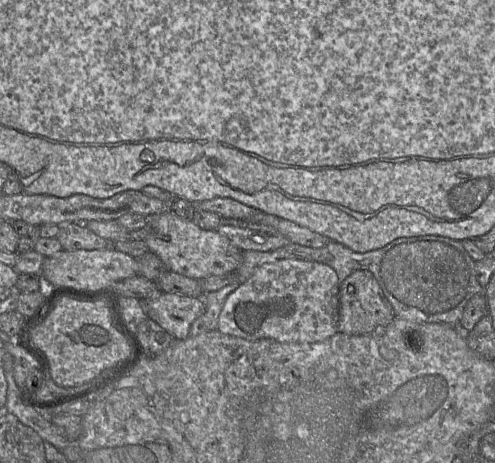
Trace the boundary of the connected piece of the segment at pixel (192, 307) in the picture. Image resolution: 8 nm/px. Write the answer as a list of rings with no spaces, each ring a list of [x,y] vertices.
[[[161,292],[143,302],[148,318],[156,321],[175,339],[186,339],[192,323],[205,311],[203,298]]]

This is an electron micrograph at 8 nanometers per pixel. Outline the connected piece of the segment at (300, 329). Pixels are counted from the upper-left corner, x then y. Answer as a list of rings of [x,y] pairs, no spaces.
[[[279,260],[260,266],[225,300],[218,330],[256,341],[319,343],[338,333],[340,283],[329,266],[306,260]]]

